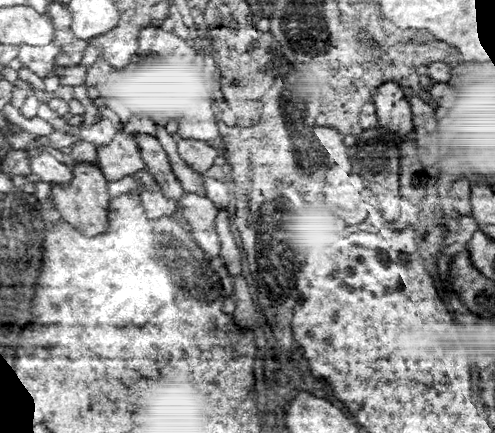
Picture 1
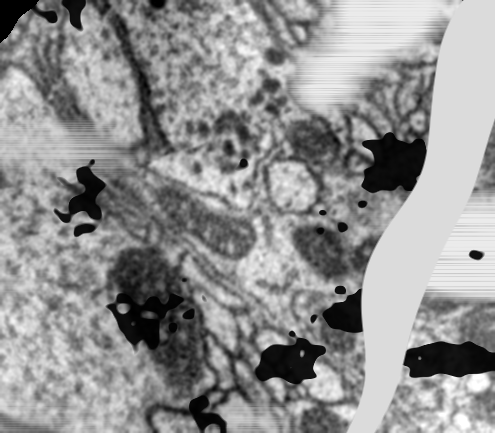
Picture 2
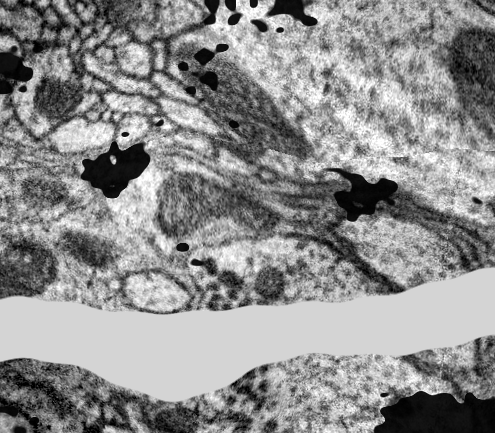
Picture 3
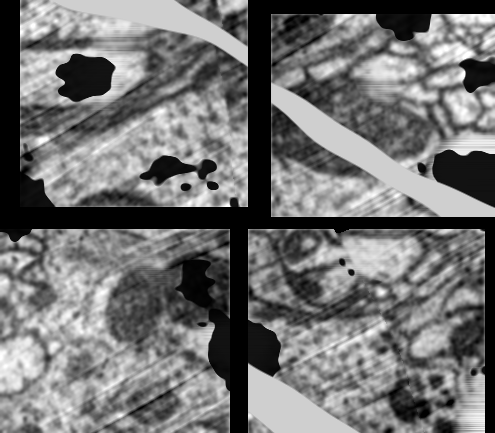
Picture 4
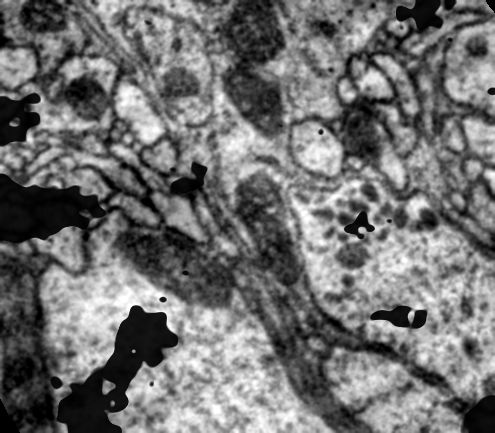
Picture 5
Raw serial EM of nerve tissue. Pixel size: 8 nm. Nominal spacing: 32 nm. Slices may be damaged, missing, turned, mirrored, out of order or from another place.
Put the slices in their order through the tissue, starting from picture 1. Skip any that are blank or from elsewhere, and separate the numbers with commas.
1, 5, 2, 3, 4

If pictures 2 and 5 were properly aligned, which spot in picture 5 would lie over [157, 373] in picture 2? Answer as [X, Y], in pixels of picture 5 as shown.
[114, 265]

